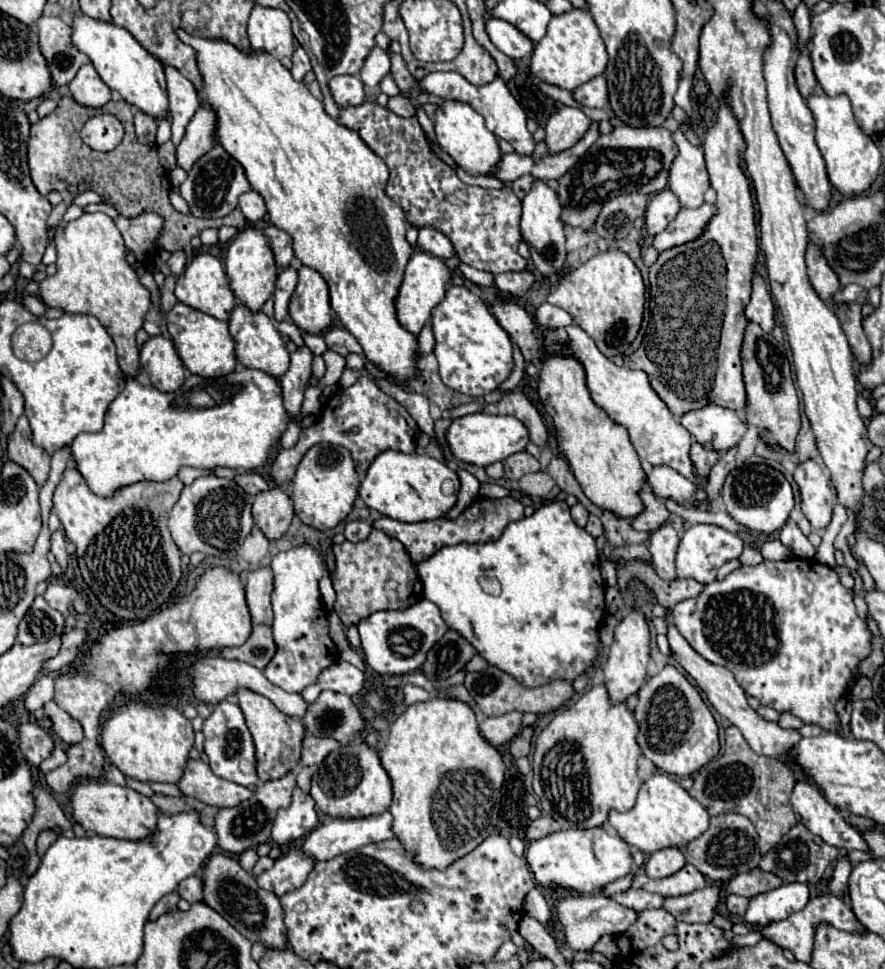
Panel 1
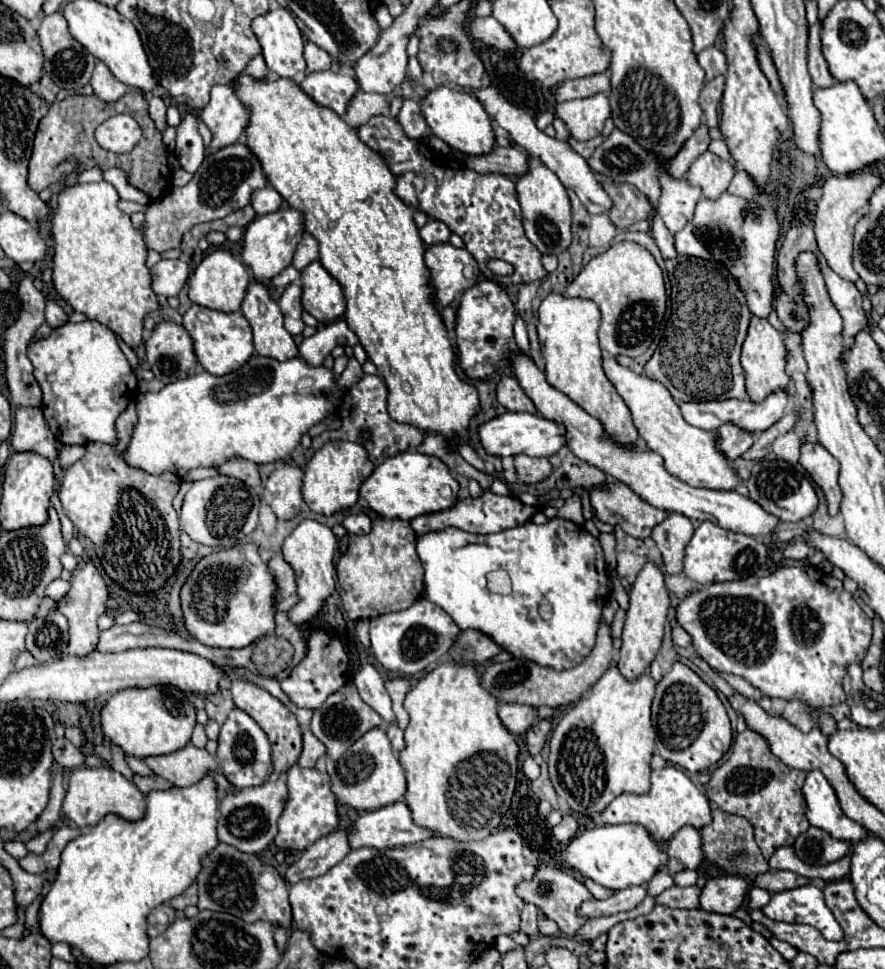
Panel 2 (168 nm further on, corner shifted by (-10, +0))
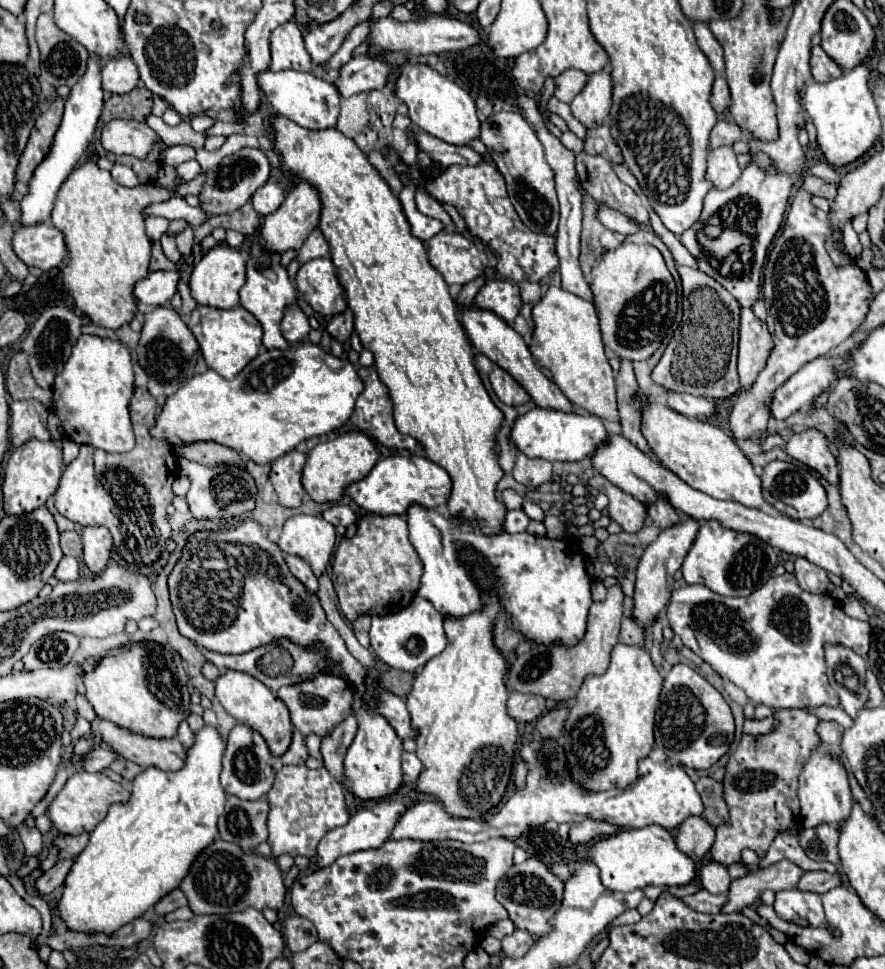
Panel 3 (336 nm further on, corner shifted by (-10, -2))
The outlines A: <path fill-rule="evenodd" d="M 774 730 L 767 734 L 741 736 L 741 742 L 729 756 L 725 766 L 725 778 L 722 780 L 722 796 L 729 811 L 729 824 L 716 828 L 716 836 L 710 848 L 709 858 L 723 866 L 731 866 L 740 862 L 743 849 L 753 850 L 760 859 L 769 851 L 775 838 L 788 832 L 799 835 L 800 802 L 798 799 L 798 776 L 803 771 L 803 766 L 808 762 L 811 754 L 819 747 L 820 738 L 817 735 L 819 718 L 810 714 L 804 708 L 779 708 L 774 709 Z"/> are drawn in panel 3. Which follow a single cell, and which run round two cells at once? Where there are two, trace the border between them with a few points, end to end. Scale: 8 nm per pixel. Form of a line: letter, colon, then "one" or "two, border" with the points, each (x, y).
A: one

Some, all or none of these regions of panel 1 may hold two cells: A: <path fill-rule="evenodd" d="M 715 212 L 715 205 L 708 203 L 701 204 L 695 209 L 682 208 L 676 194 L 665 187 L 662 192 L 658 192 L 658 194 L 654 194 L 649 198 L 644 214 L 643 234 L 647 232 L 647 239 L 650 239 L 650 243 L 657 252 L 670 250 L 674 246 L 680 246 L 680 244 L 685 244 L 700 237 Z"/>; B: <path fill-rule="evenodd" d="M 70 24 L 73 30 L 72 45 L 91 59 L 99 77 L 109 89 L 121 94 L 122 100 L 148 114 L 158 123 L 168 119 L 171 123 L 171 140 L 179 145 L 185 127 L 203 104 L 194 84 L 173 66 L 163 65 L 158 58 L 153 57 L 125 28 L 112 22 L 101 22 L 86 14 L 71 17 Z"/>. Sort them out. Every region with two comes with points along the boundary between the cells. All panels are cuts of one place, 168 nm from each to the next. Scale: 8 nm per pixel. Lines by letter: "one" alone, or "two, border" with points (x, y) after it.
A: two, border (681, 207), (674, 218), (663, 229), (649, 238)
B: two, border (164, 65), (163, 72), (166, 81), (169, 119)

